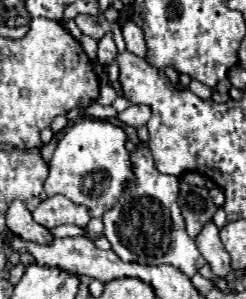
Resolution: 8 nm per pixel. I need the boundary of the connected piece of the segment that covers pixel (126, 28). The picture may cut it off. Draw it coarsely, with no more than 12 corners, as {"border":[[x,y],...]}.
{"border":[[132,21],[122,25],[126,49],[138,57],[146,55],[140,27]]}

